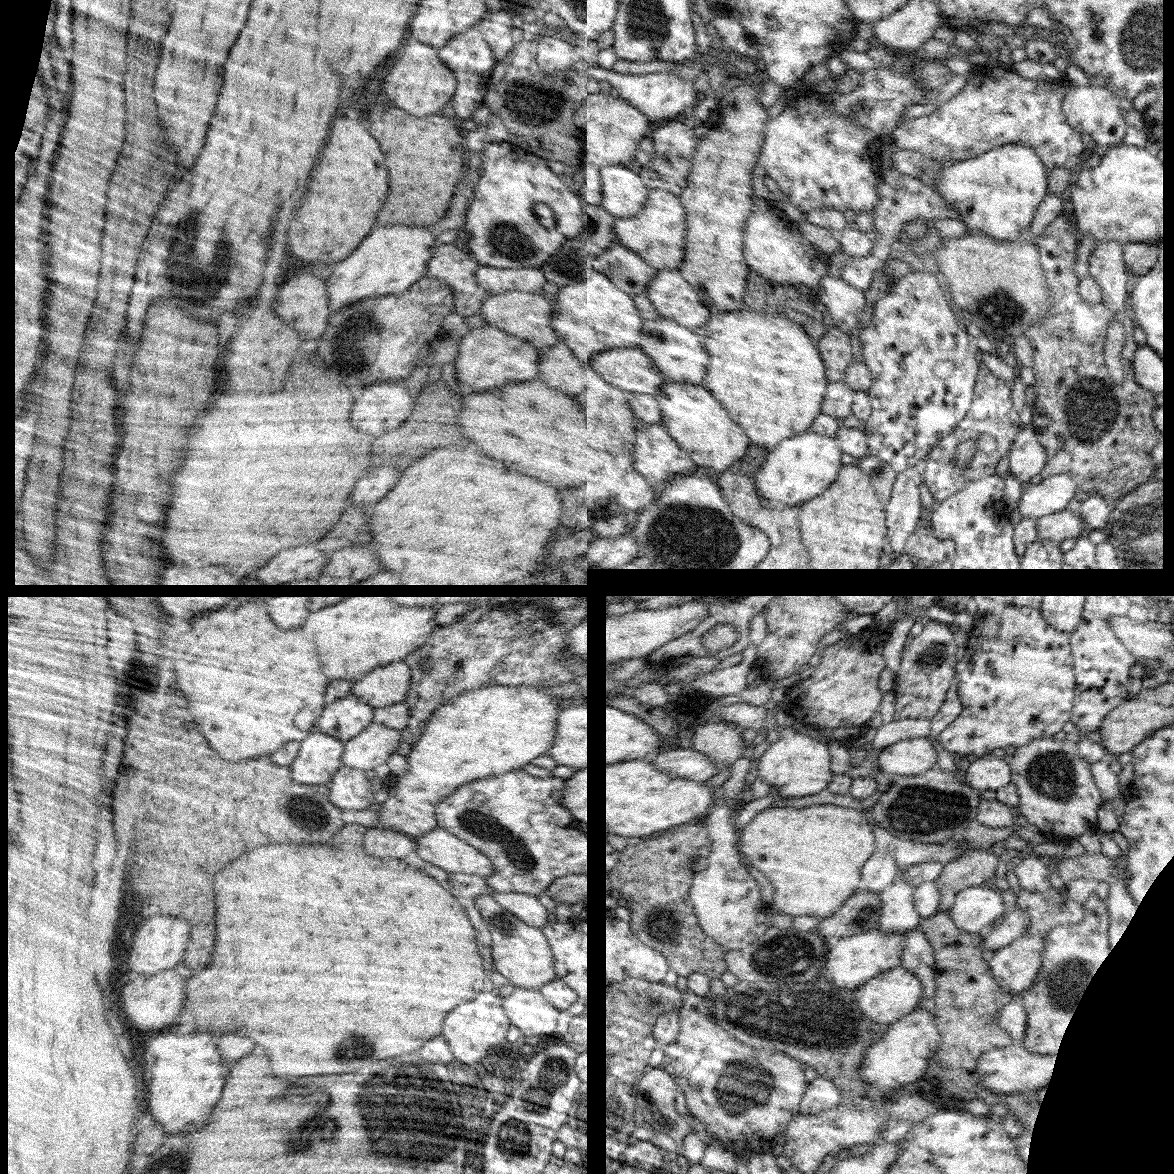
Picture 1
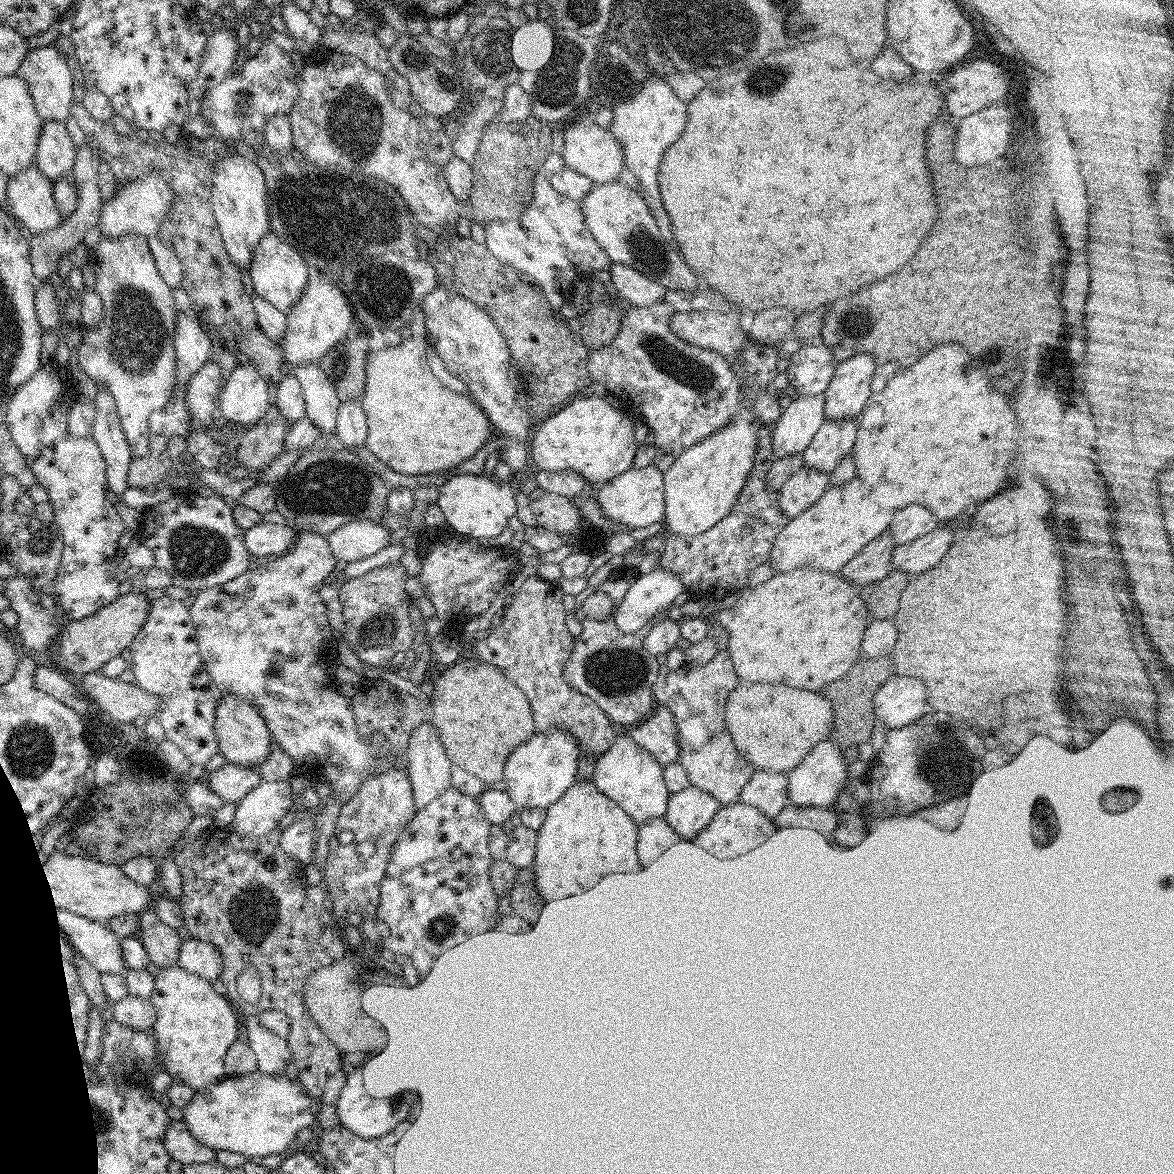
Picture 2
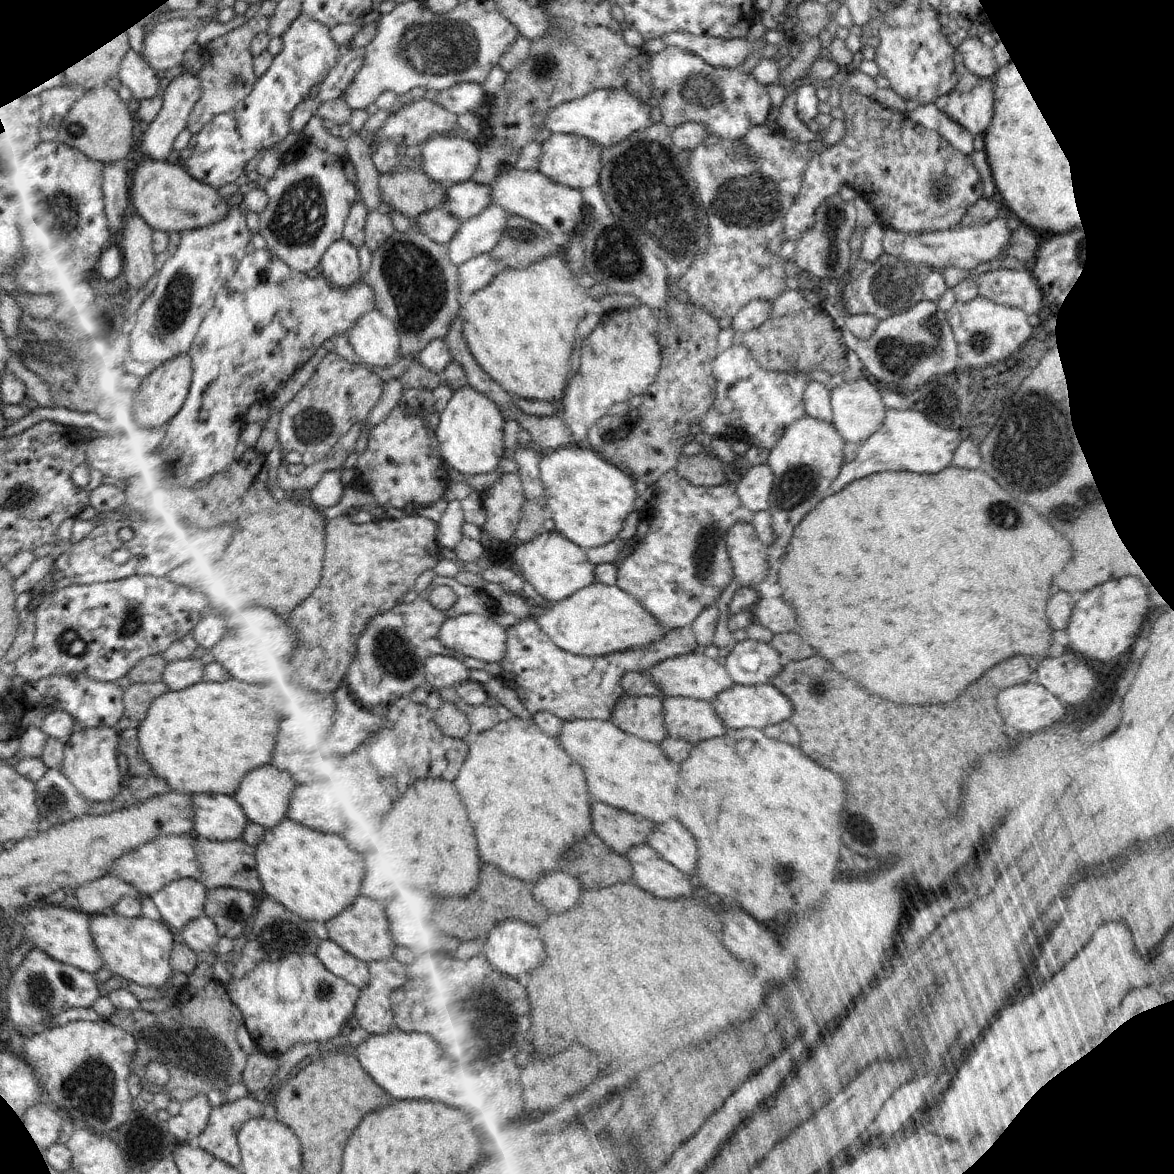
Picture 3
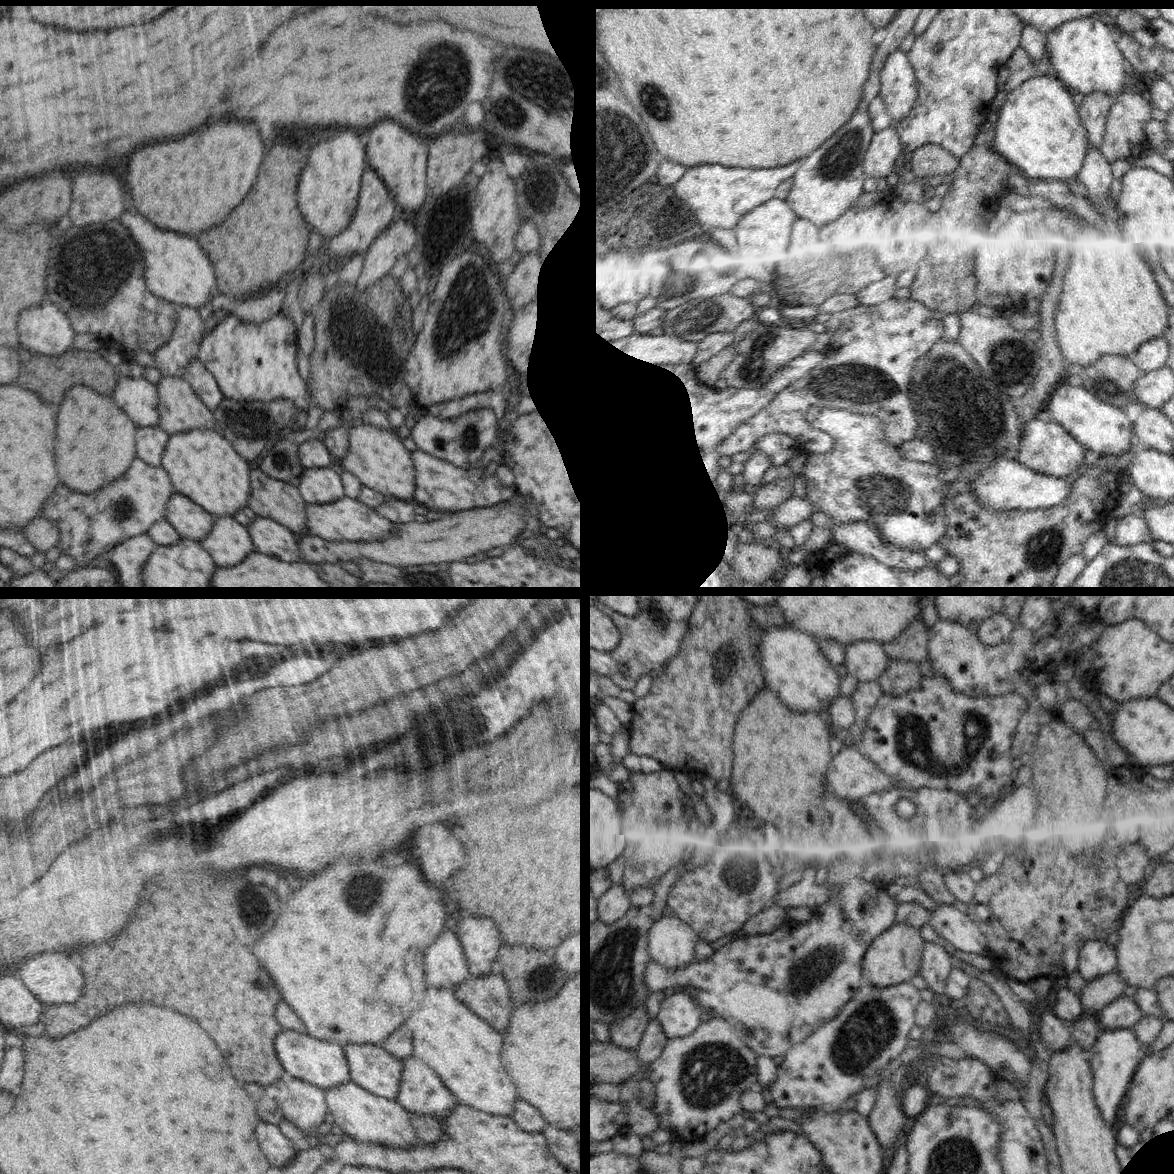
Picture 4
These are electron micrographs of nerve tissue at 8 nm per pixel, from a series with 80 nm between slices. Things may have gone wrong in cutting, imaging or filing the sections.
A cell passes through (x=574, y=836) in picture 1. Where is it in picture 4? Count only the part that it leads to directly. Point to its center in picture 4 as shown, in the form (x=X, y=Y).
(x=967, y=38)

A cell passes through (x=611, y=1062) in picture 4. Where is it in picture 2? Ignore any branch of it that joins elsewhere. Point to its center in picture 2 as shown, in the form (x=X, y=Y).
(x=262, y=444)

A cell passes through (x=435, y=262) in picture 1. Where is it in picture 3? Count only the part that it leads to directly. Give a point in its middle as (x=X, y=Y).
(x=373, y=1011)

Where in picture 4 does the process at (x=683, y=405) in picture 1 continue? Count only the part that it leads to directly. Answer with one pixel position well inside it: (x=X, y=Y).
(x=177, y=572)

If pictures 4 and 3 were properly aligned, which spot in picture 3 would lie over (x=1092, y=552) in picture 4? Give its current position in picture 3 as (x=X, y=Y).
(x=492, y=71)

